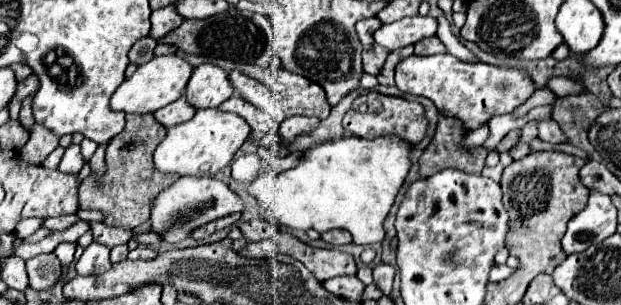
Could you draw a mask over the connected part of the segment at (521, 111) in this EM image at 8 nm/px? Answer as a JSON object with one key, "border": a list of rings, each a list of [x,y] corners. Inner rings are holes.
{"border":[[[549,88],[537,89],[526,103],[514,110],[514,115],[525,115],[538,106],[554,105],[554,101],[556,101],[556,95]]]}

